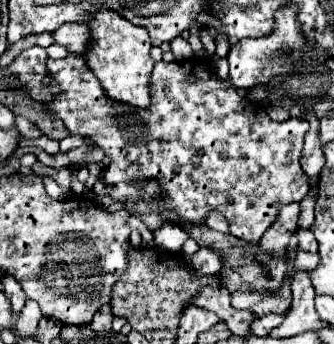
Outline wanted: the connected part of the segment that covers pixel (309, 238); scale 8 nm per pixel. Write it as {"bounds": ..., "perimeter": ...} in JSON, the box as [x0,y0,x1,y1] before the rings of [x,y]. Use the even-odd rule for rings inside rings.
{"bounds":[295,228,317,254],"perimeter":[[[299,228],[295,234],[297,234],[297,240],[299,240],[299,250],[311,252],[311,254],[315,254],[315,252],[317,252],[317,240],[315,240],[315,236],[313,236],[313,232],[311,232],[311,230]]]}

